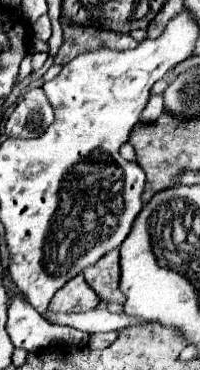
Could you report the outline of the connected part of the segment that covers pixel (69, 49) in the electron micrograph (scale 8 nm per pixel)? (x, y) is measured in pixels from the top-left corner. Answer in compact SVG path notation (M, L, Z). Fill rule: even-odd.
M63 26L63 46L59 48L55 56L55 64L67 64L77 54L91 52L101 46L111 48L111 50L131 50L137 46L137 42L129 34L119 34L111 30Z

